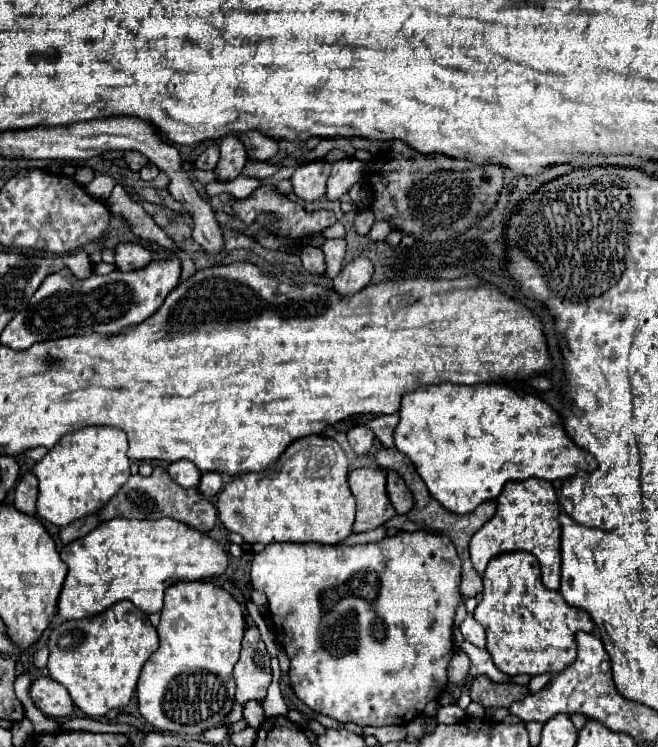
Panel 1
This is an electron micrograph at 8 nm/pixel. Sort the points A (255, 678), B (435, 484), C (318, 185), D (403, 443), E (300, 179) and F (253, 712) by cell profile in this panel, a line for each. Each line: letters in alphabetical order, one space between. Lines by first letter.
A
B D
C E
F

